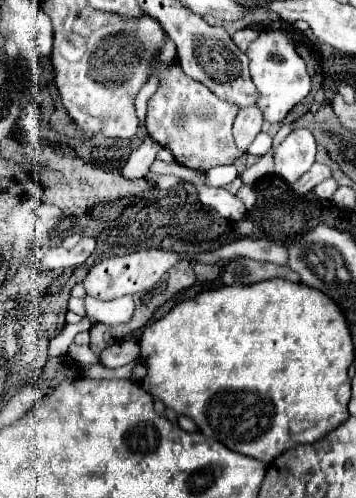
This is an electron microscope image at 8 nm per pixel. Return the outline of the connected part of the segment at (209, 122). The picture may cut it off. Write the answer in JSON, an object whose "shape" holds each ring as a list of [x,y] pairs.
{"shape":[[[171,60],[159,70],[159,86],[147,102],[147,132],[157,144],[161,144],[163,148],[169,148],[179,164],[199,170],[199,172],[205,172],[205,170],[219,166],[219,164],[233,164],[237,158],[243,156],[243,152],[235,146],[233,134],[231,134],[231,126],[237,116],[237,110],[239,108],[235,104],[217,98],[207,86],[189,78],[179,68],[179,62]]]}

